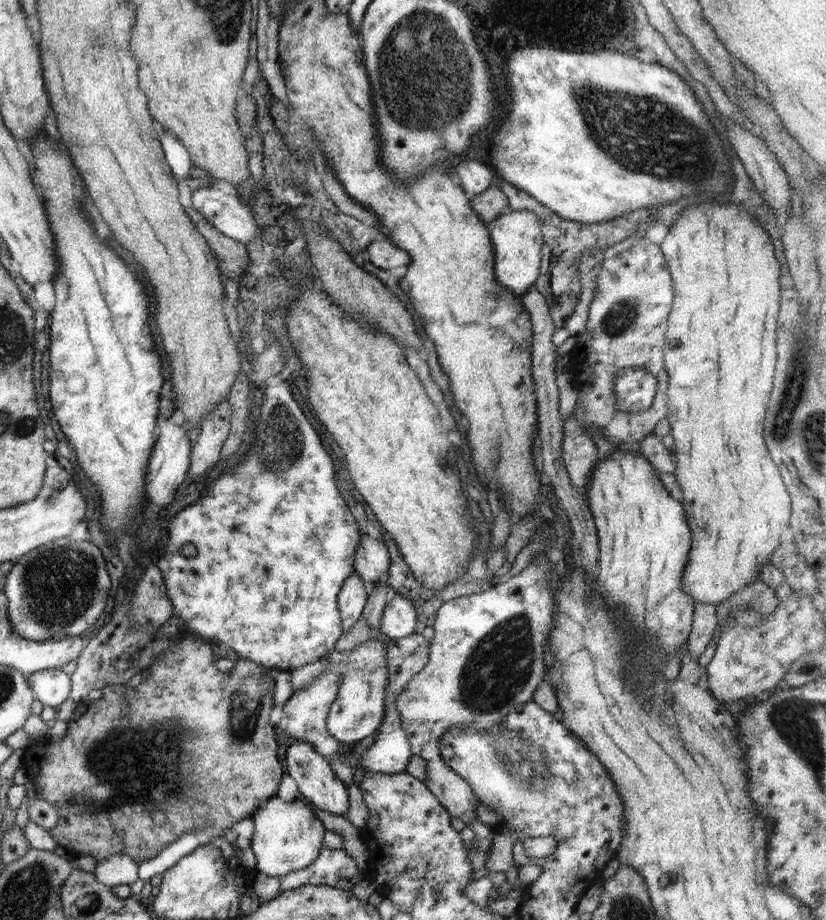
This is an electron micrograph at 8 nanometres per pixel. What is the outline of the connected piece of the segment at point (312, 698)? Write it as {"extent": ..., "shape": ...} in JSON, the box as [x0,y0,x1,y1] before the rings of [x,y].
{"extent":[277,668,356,759],"shape":[[[326,668],[320,676],[314,679],[314,683],[310,683],[304,689],[293,693],[283,706],[283,715],[277,725],[295,740],[302,739],[309,742],[313,746],[312,748],[326,759],[348,759],[354,755],[354,748],[356,747],[348,748],[348,745],[334,738],[327,729],[328,713],[331,704],[336,699],[338,687],[340,687],[340,676],[338,675],[338,673]]]}

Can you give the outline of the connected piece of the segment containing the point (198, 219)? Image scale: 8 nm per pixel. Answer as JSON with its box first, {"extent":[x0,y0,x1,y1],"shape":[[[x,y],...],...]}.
{"extent":[185,208,250,282],"shape":[[[185,208],[185,212],[200,234],[208,241],[209,247],[218,260],[221,275],[225,278],[233,277],[238,282],[240,276],[248,270],[247,264],[250,262],[246,245],[222,234],[195,209]]]}

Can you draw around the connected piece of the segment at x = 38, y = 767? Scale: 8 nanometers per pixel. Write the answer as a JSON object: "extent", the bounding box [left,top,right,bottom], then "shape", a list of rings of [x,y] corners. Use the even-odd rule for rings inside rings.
{"extent":[22,634,282,864],"shape":[[[191,634],[181,636],[173,644],[176,648],[168,656],[162,656],[158,662],[154,662],[148,668],[149,674],[145,681],[134,687],[127,687],[124,683],[117,683],[102,688],[102,697],[94,701],[94,704],[86,710],[86,714],[72,717],[68,722],[67,731],[62,740],[52,741],[43,737],[37,742],[26,746],[26,754],[22,761],[28,776],[37,786],[37,791],[48,801],[58,813],[58,822],[49,830],[50,836],[68,852],[90,855],[94,860],[102,862],[113,854],[125,854],[140,864],[144,860],[154,858],[163,848],[172,844],[185,832],[193,832],[206,826],[215,826],[220,830],[231,828],[243,818],[253,815],[259,808],[268,802],[268,799],[277,793],[282,775],[282,764],[278,758],[276,738],[274,735],[275,724],[270,722],[271,710],[274,704],[274,680],[268,675],[268,669],[260,668],[254,662],[235,657],[235,667],[230,672],[220,672],[215,666],[219,651],[212,644],[200,640]],[[123,704],[127,704],[127,713],[123,715]],[[154,810],[162,810],[166,821],[164,824],[156,824],[152,819]]]}

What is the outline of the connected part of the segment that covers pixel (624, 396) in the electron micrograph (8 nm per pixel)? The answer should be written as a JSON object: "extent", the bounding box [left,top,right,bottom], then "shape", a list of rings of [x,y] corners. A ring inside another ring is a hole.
{"extent":[613,368,657,414],"shape":[[[625,368],[615,376],[613,387],[619,409],[638,414],[655,400],[657,380],[642,368]]]}

